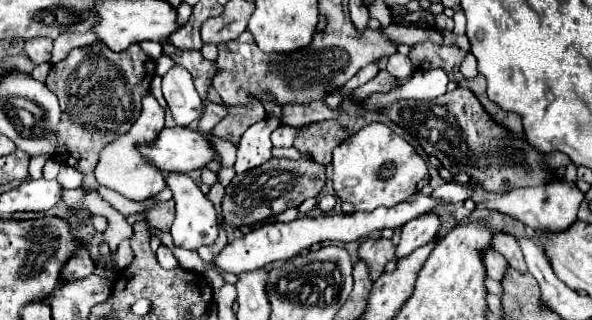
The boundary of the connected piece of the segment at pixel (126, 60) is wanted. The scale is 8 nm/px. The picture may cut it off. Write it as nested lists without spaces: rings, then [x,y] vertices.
[[[95,41],[87,47],[73,49],[67,55],[67,59],[63,59],[51,67],[49,77],[47,77],[47,87],[59,97],[61,111],[63,111],[63,119],[59,123],[59,147],[57,147],[55,159],[61,165],[71,165],[71,167],[83,171],[87,175],[83,181],[83,187],[87,187],[87,189],[99,187],[99,183],[93,177],[93,169],[99,161],[99,153],[105,145],[109,145],[115,139],[119,139],[121,135],[125,135],[131,129],[131,125],[137,121],[137,117],[141,113],[141,99],[149,91],[149,83],[153,77],[155,77],[155,61],[149,55],[145,55],[137,43],[121,53],[115,53],[111,49],[105,49],[105,43]]]

